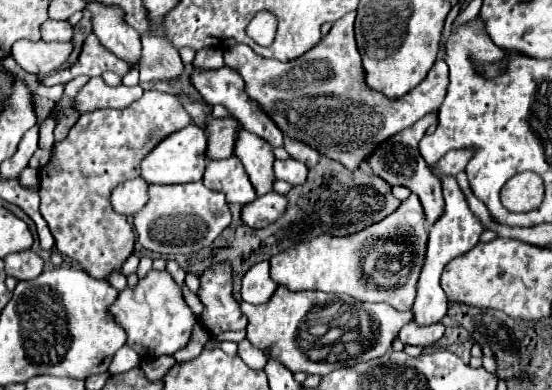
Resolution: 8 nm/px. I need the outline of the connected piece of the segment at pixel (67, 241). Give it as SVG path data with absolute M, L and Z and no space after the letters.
M149 89L143 93L141 99L133 101L125 109L97 109L83 113L79 121L71 127L69 135L55 145L53 149L53 159L47 167L41 169L41 187L39 187L39 197L41 197L41 215L47 221L53 237L55 237L55 249L61 255L67 255L75 261L81 263L83 271L95 279L105 279L115 267L121 267L123 261L133 253L133 243L135 243L135 233L131 233L131 225L127 223L127 217L121 213L115 213L111 207L111 191L129 179L139 177L141 173L141 161L143 157L157 147L165 137L171 133L187 127L191 123L191 117L185 113L183 105L175 95L161 93L155 89Z

